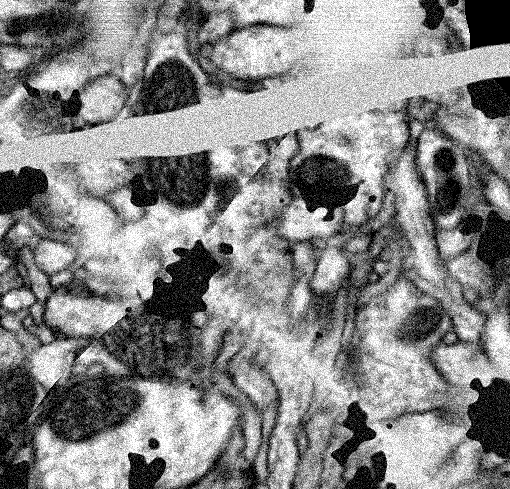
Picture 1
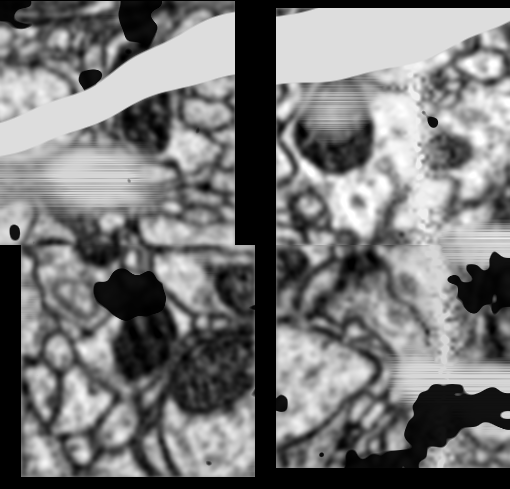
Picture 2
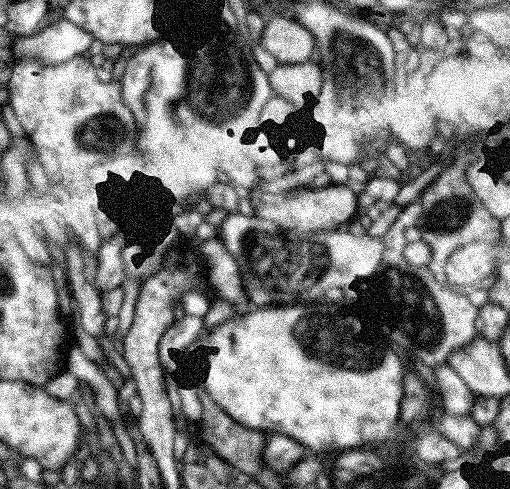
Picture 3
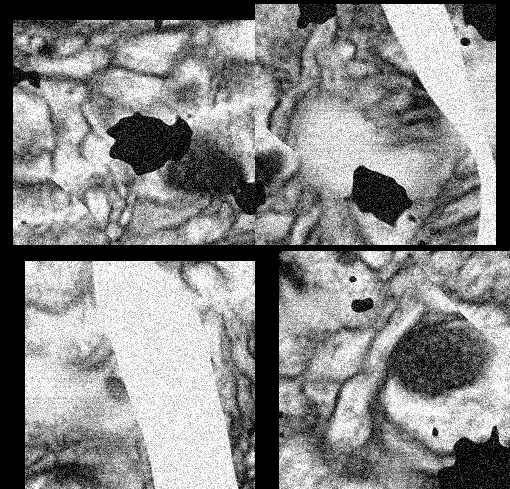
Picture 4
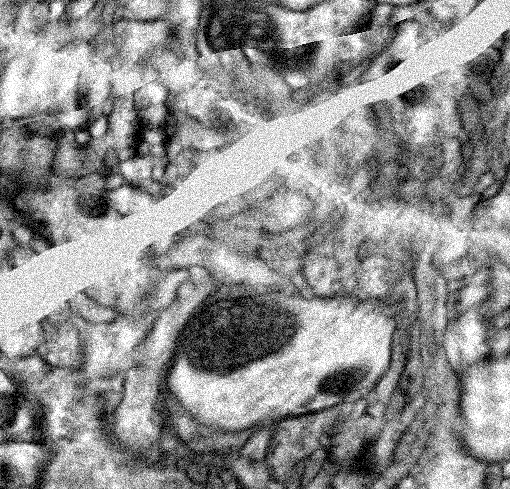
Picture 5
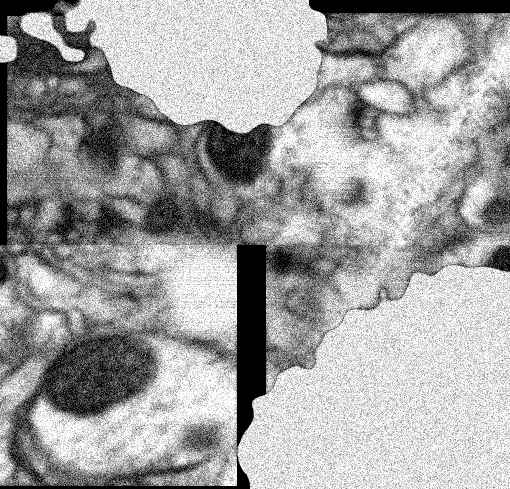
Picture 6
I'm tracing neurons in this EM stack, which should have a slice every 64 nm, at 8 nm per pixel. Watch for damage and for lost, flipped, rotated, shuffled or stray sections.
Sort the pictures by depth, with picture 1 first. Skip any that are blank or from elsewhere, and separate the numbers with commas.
1, 3, 2, 6, 5, 4

